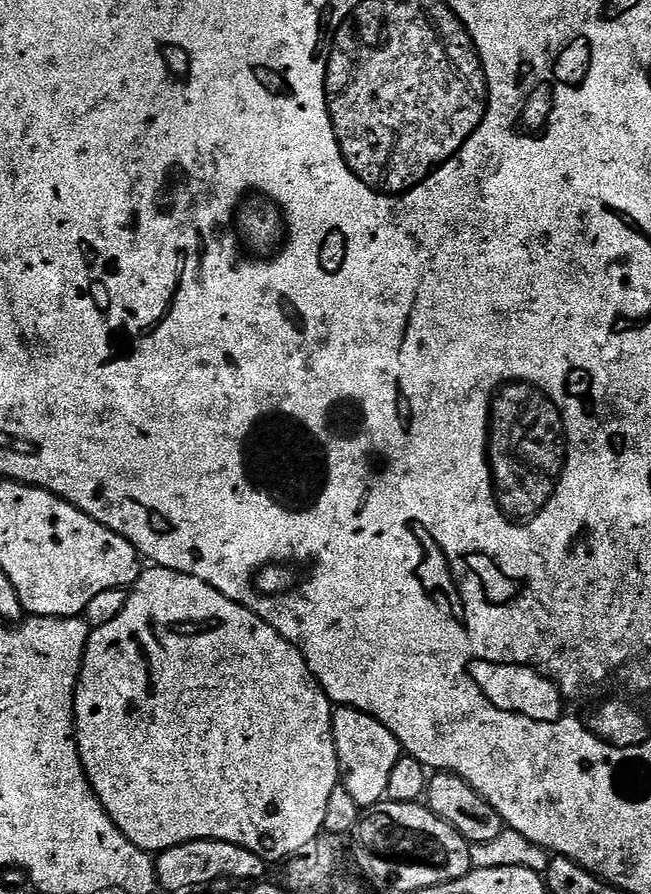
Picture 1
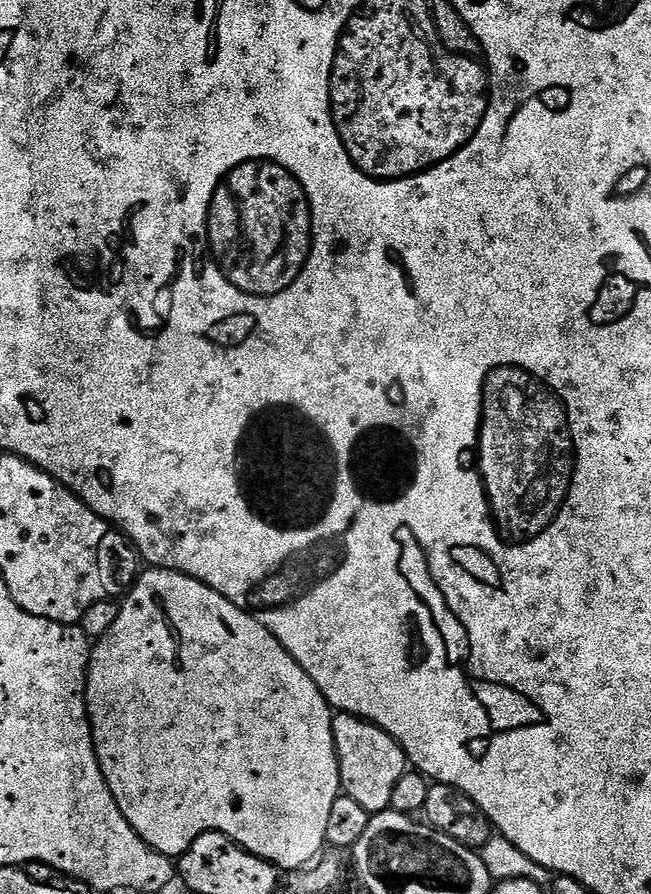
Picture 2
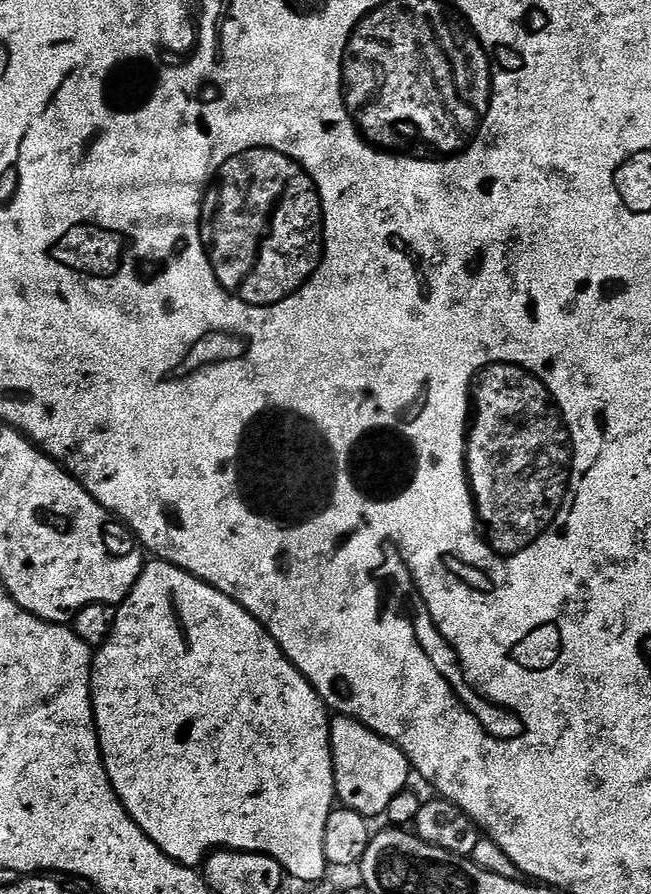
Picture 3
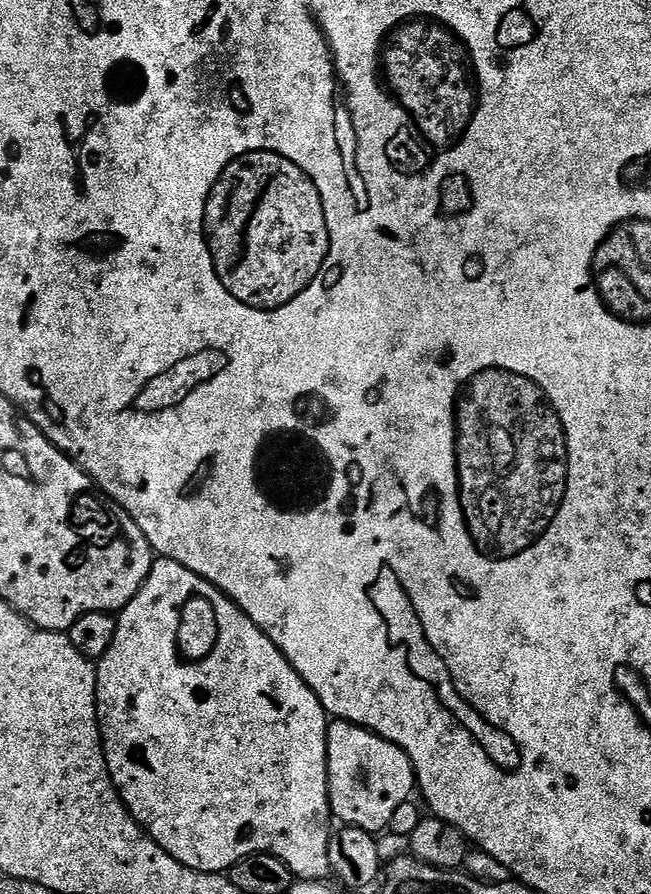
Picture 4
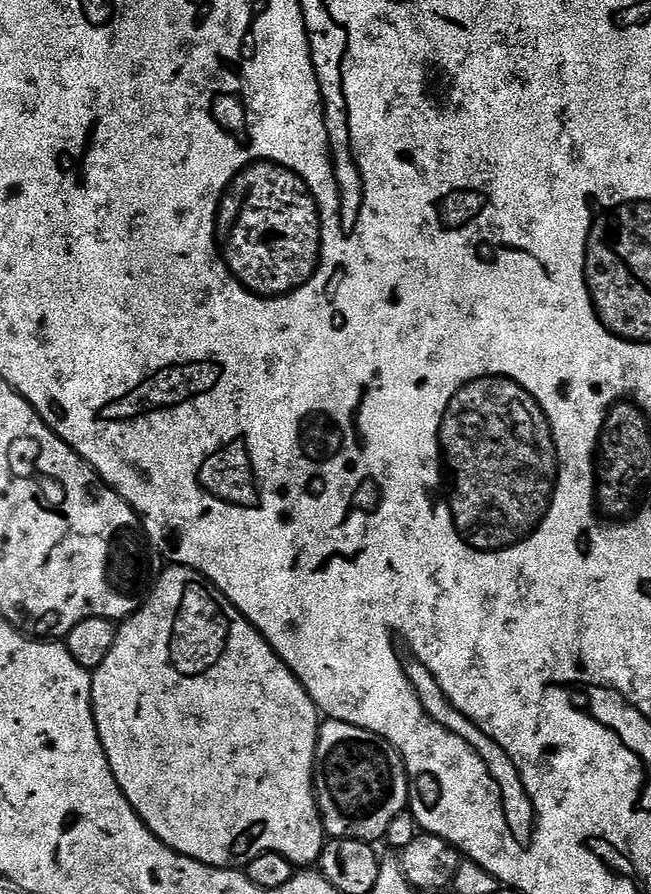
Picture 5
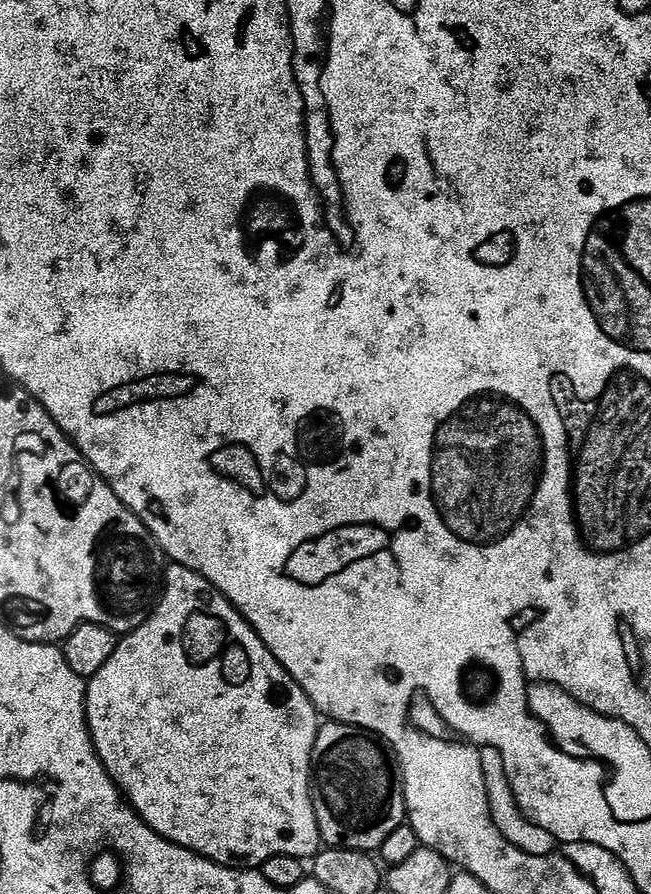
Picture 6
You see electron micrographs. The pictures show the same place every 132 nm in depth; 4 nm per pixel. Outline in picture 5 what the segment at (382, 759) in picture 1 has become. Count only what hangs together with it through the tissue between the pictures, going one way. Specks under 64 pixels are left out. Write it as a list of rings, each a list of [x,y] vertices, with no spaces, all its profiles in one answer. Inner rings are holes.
[[[341,720],[321,723],[314,787],[324,831],[333,840],[383,841],[390,822],[410,804],[408,771],[399,755],[372,732]]]

